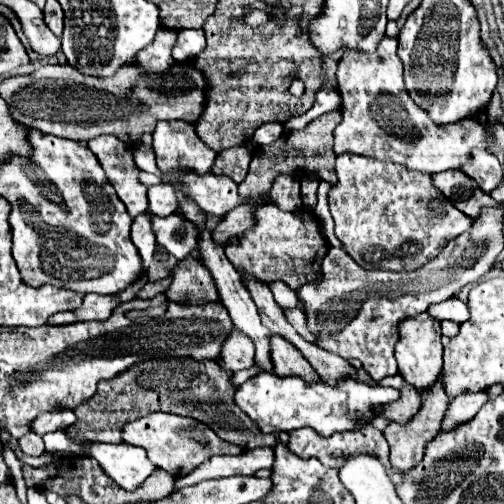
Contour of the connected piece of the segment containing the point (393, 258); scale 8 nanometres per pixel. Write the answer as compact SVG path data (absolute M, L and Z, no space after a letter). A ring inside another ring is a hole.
M340 154L336 158L336 174L338 184L332 186L328 194L330 214L336 224L334 232L338 240L344 244L344 250L356 260L356 264L360 264L366 270L416 270L424 266L428 260L436 258L444 244L448 244L448 240L464 234L474 224L472 218L456 210L454 204L434 188L430 174L410 172L400 164L378 162L354 154Z

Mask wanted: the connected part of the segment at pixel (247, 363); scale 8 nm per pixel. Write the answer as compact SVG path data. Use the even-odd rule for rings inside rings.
M234 328L222 346L222 354L220 354L222 366L230 372L246 370L252 368L252 358L254 358L252 340L248 340L248 336L244 336L238 328Z

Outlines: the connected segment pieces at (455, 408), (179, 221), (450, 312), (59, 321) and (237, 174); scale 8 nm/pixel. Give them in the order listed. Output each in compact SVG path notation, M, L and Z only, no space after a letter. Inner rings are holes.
M486 392L462 394L462 396L454 398L450 402L448 414L444 414L444 420L442 420L440 430L446 432L446 430L452 430L452 428L458 428L466 420L472 420L476 416L476 412L482 408L482 404L486 404L486 400L488 400Z
M144 212L144 216L150 218L152 230L156 234L156 242L166 248L176 260L188 258L192 252L196 252L196 244L200 242L200 228L196 228L190 220L184 220L182 214L172 212L170 216L152 216L150 212Z
M448 298L440 304L432 304L428 308L428 314L434 314L438 320L452 320L452 322L458 322L462 324L466 318L468 318L468 308L462 300L458 298Z
M138 280L132 286L128 286L126 290L118 292L118 294L88 294L84 298L84 304L76 310L70 312L58 312L54 316L48 318L48 326L64 326L64 324L72 324L72 322L82 322L82 320L108 320L108 316L114 312L116 306L120 306L122 302L134 300L140 292L140 288L144 286L146 280Z
M244 146L228 148L216 156L216 162L212 166L212 172L230 176L234 182L239 184L246 177L252 154L249 150L244 150Z

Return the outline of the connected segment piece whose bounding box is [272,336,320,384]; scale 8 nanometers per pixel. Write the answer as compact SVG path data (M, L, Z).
M272 336L272 364L274 364L274 374L278 376L300 376L302 380L320 380L312 364L284 338Z

